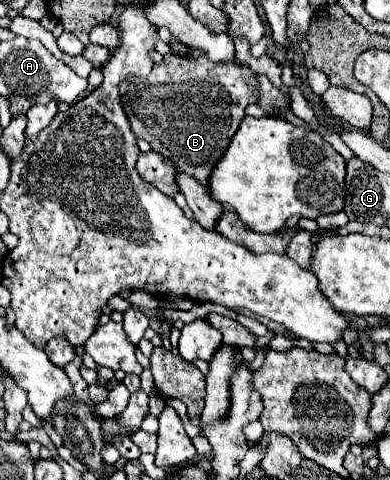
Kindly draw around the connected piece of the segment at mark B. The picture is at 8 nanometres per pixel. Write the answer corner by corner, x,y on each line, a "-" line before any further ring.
169,53
163,55
163,63
153,65
153,71
145,79
125,79
125,83
121,83
119,87
119,93
135,137
145,139
153,151
165,155
169,161
173,161
175,167
181,167
181,171
197,177
201,185
207,187
207,179
217,159
225,153
231,137
239,129
241,119
245,117
245,107
251,103
259,103
259,89
255,87
255,83
257,75
237,59
213,63
207,55
199,55
197,59
193,59
189,55

